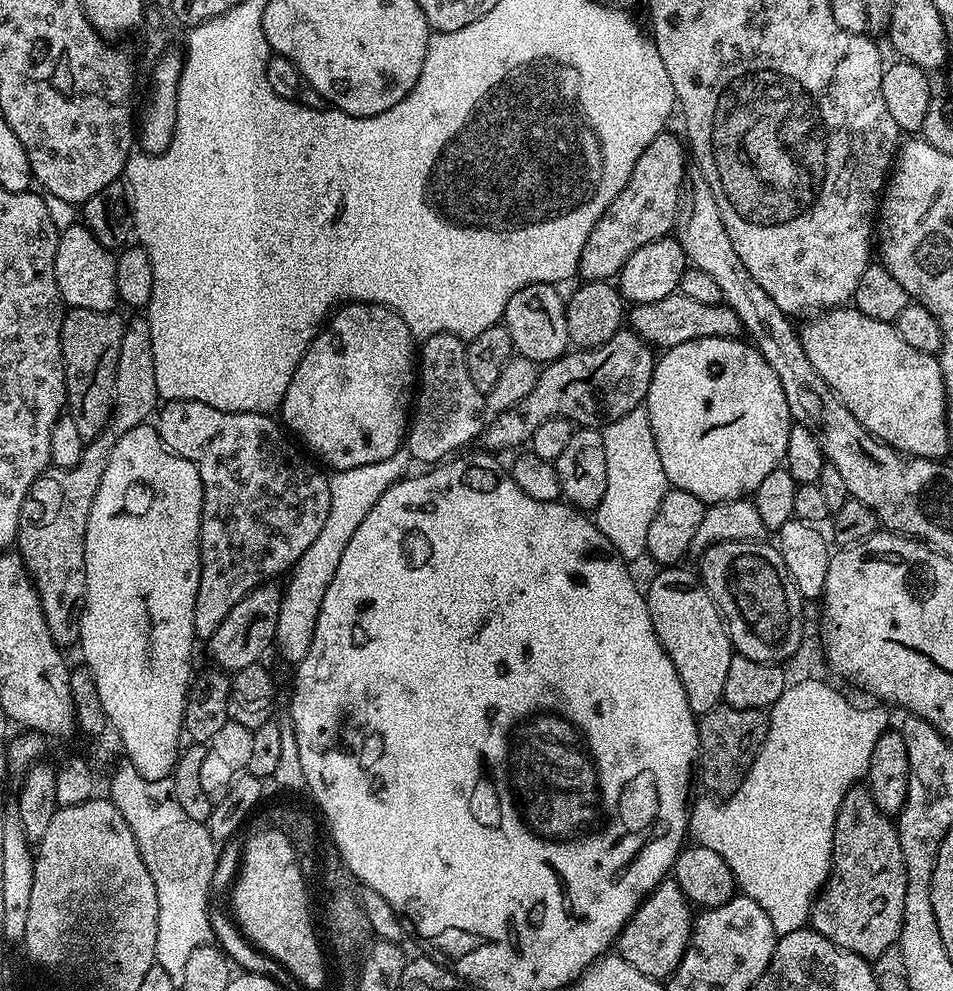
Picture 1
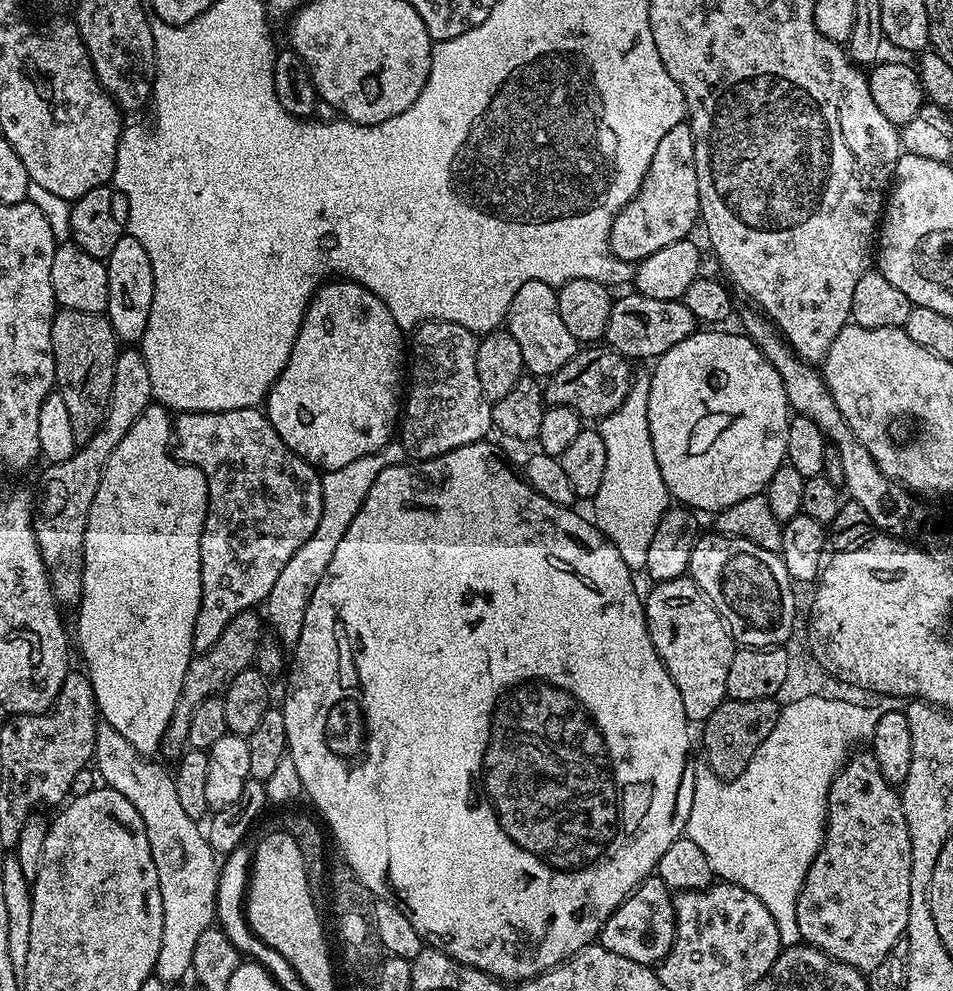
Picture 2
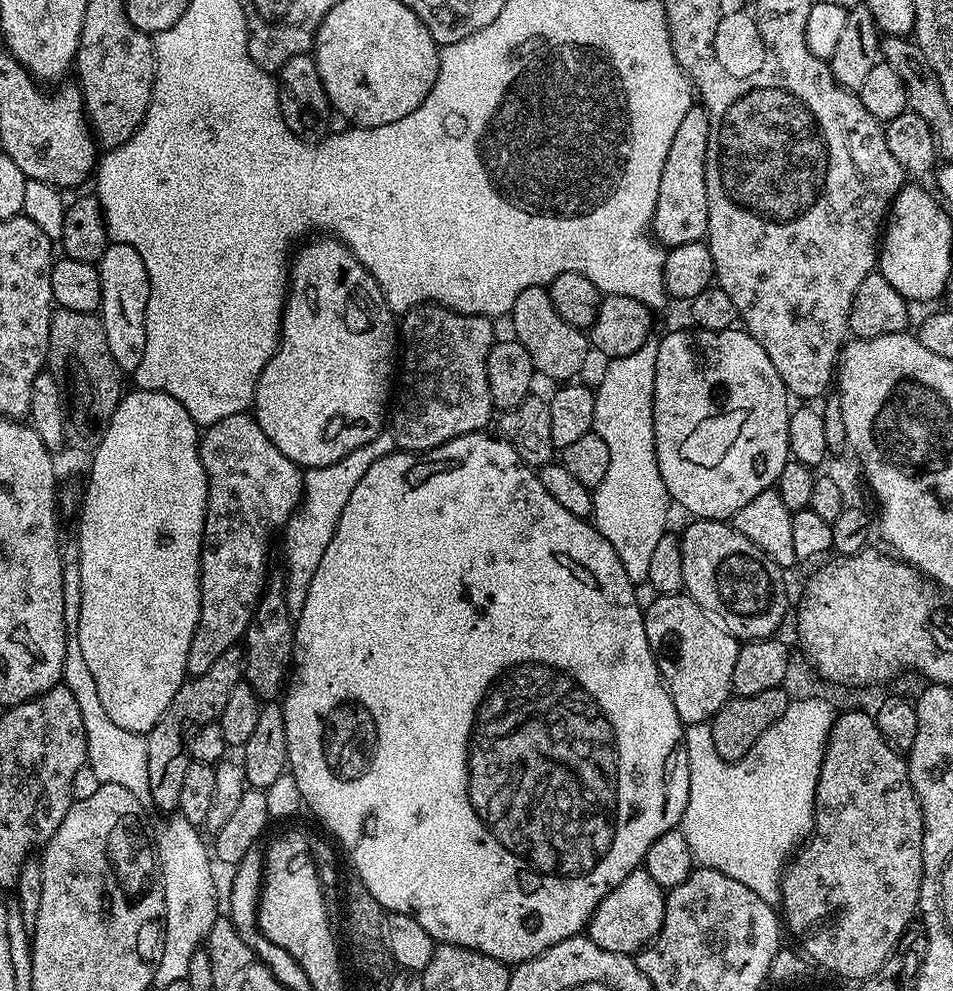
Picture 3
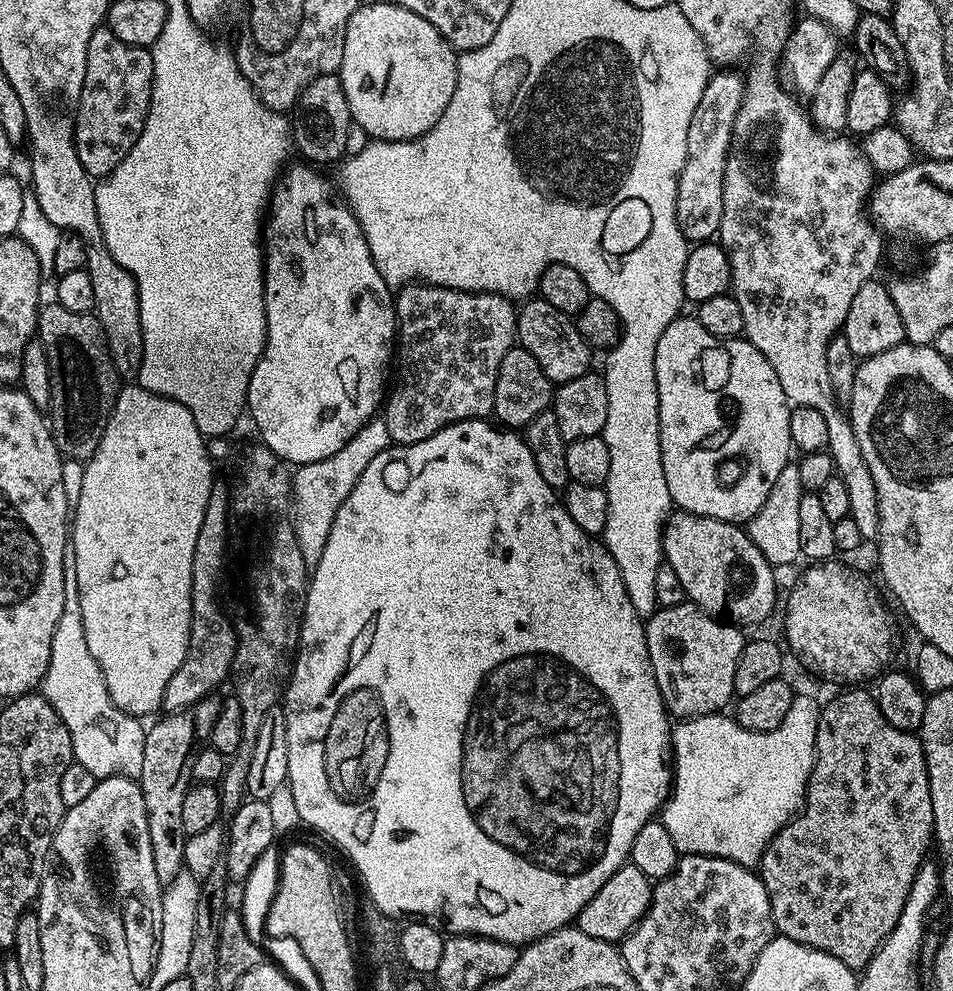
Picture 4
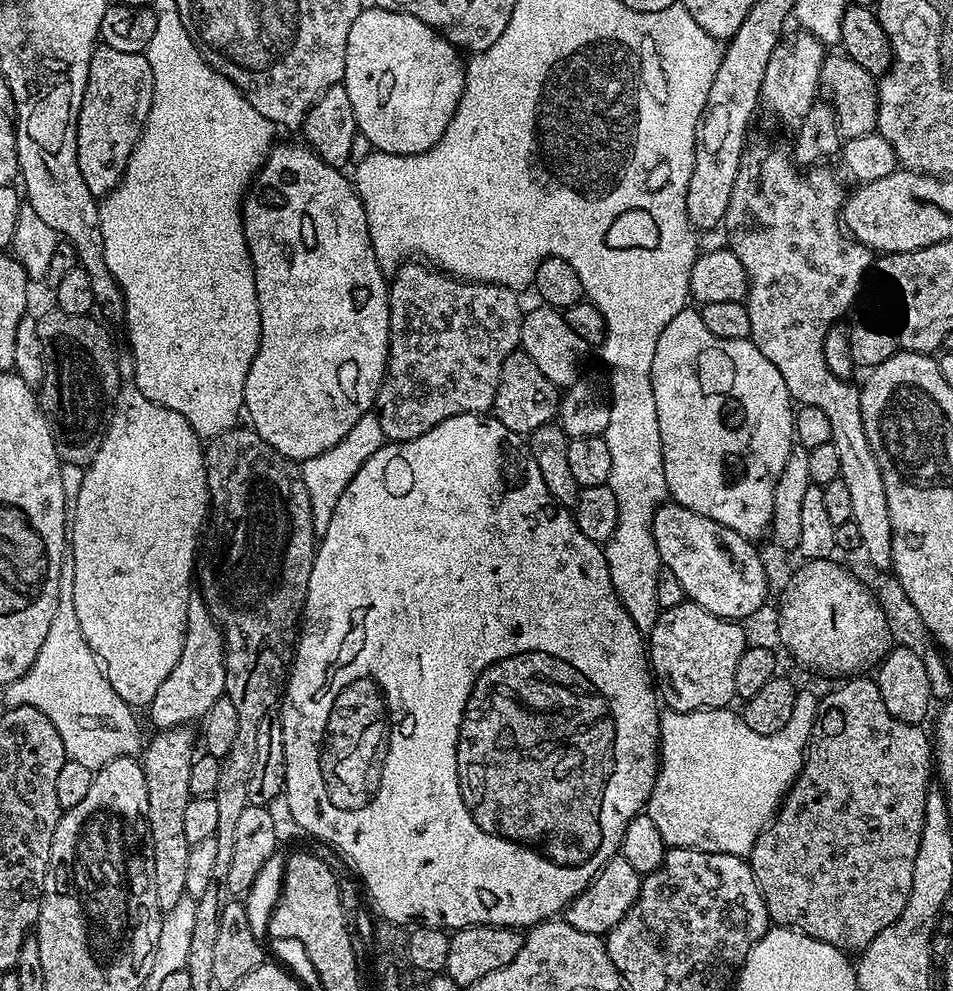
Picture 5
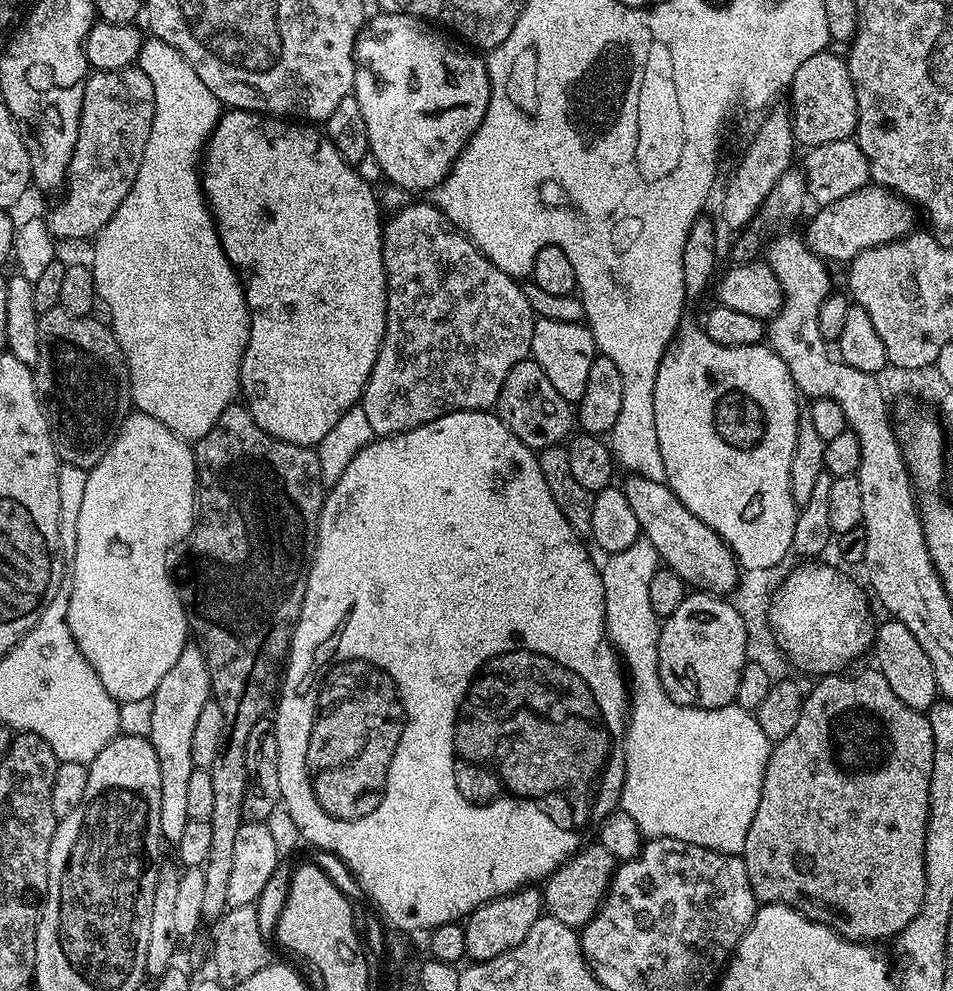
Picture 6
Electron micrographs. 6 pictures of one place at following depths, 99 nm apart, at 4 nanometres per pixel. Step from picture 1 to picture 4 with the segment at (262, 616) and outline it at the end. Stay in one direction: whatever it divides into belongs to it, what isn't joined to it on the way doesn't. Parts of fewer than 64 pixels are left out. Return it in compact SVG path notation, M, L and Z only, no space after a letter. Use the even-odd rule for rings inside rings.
M209 694L204 697L204 699L197 701L196 704L193 704L190 710L176 710L171 714L164 714L168 716L164 716L160 721L157 722L153 728L149 727L147 731L144 733L144 749L142 750L142 770L140 771L140 775L138 777L138 783L140 789L142 790L142 798L146 802L146 822L148 823L148 829L150 830L150 846L152 847L152 853L154 854L154 870L158 870L158 878L160 879L161 885L166 886L169 881L173 880L177 873L182 870L184 861L184 841L186 839L186 833L184 831L184 827L182 826L182 798L184 797L184 793L186 791L186 784L183 784L184 780L184 772L186 776L186 769L190 764L190 757L193 755L194 747L192 748L192 743L196 740L196 732L204 732L204 734L211 733L212 727L214 726L214 722L218 718L218 714L220 713L220 705L222 703L221 697L216 697L216 694Z

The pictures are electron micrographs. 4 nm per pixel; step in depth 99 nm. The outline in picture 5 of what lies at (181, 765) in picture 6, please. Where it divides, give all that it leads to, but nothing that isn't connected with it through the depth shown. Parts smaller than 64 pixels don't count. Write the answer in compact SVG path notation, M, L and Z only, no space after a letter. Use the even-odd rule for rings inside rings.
M189 595L188 621L184 631L182 654L174 670L166 674L166 682L158 686L158 694L154 694L150 705L152 720L157 724L155 727L167 730L191 725L191 720L199 721L206 714L206 710L210 710L210 706L214 706L214 702L218 702L218 698L225 695L225 682L224 636L201 596Z

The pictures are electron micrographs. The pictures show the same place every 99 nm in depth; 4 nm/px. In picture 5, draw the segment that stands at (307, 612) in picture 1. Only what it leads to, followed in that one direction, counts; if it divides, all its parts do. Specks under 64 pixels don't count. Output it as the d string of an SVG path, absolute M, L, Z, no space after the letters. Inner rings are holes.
M375 411L367 412L350 428L350 431L340 442L334 442L330 450L318 454L314 458L303 461L300 473L306 482L306 492L310 494L312 507L312 524L317 533L323 534L326 526L330 526L330 514L334 514L334 506L338 506L338 498L342 498L342 490L350 486L350 478L366 466L374 454L386 443L384 431L381 428L380 417Z

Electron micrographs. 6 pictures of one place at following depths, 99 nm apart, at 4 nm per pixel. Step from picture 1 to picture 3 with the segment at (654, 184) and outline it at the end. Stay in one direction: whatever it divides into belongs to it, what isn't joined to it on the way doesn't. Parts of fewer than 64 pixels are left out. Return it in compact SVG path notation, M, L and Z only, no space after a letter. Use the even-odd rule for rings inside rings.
M694 106L690 110L686 110L686 118L682 118L682 122L678 126L678 134L674 134L674 142L670 142L670 154L666 154L666 166L662 166L662 182L659 186L658 202L650 225L655 239L661 245L689 244L695 240L703 241L707 237L706 162L708 161L708 138L711 134L712 123L708 117L707 109L703 106Z

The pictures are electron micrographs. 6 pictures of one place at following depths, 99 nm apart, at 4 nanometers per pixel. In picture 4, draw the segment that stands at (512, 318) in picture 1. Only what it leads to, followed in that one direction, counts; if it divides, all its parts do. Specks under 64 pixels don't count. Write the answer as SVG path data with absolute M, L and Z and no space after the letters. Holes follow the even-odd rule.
M532 298L525 304L528 305L524 309L522 307L519 309L516 318L518 344L530 354L534 354L538 366L542 366L545 381L552 383L553 380L553 385L559 386L589 371L590 346L582 338L579 327L566 314L554 310L550 302Z

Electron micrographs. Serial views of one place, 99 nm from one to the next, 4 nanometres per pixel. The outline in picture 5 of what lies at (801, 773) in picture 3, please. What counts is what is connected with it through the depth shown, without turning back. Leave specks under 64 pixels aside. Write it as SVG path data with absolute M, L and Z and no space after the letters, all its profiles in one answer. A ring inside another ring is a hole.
M801 691L787 729L773 736L750 730L743 715L736 713L735 716L728 708L704 708L700 712L661 711L658 716L658 771L647 797L646 815L658 826L658 834L662 834L665 845L747 857L800 773L817 703L815 692Z

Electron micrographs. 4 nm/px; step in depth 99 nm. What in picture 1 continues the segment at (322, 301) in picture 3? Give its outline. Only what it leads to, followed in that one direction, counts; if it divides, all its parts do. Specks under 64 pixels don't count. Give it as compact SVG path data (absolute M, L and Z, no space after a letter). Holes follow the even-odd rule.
M345 303L343 306L337 307L335 311L331 313L330 319L312 339L312 344L306 350L302 362L298 362L298 370L294 370L294 378L290 378L290 386L286 386L284 401L281 402L279 406L279 419L282 421L283 427L287 429L313 457L321 456L321 458L325 460L323 463L327 465L329 469L341 472L342 470L350 470L354 466L370 466L370 462L382 462L382 458L390 458L390 454L397 452L405 443L410 419L410 393L413 391L414 381L418 376L417 360L418 352L414 347L414 338L406 326L406 322L402 322L402 318L399 314L392 311L391 308L383 308L380 304Z

